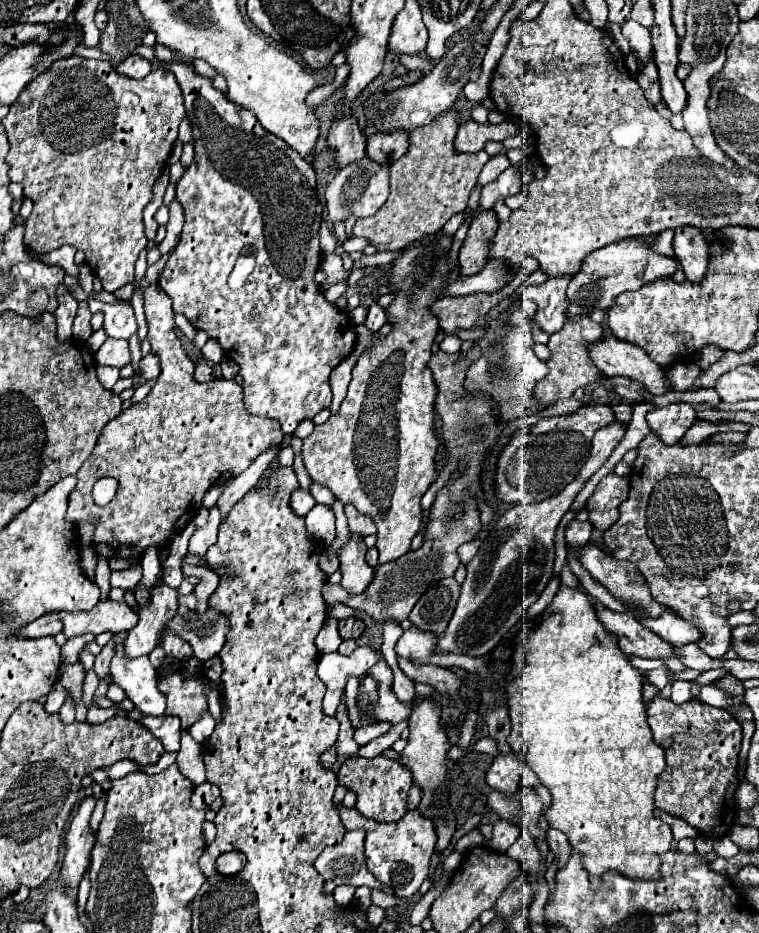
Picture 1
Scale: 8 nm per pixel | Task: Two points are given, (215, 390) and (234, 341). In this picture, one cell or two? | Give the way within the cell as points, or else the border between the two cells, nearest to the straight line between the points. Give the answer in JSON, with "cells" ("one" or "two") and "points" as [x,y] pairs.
{"cells":"two","points":[[241,385],[243,400],[248,413],[276,419],[277,422],[280,422],[283,432]]}

